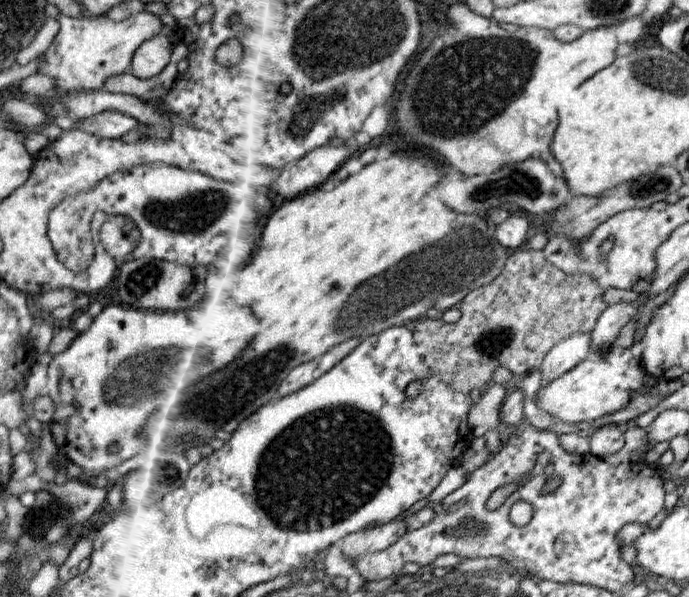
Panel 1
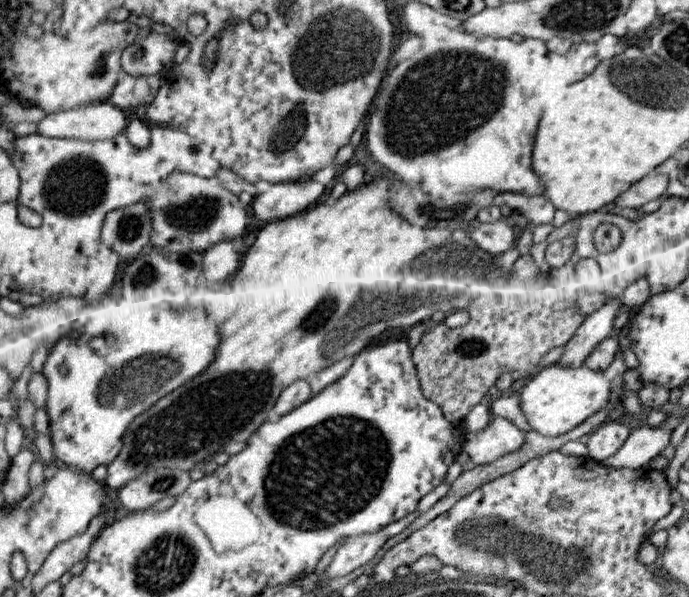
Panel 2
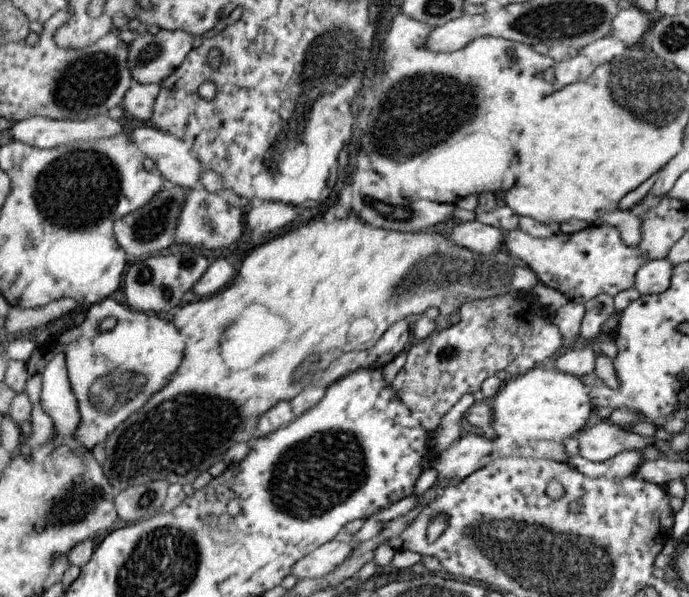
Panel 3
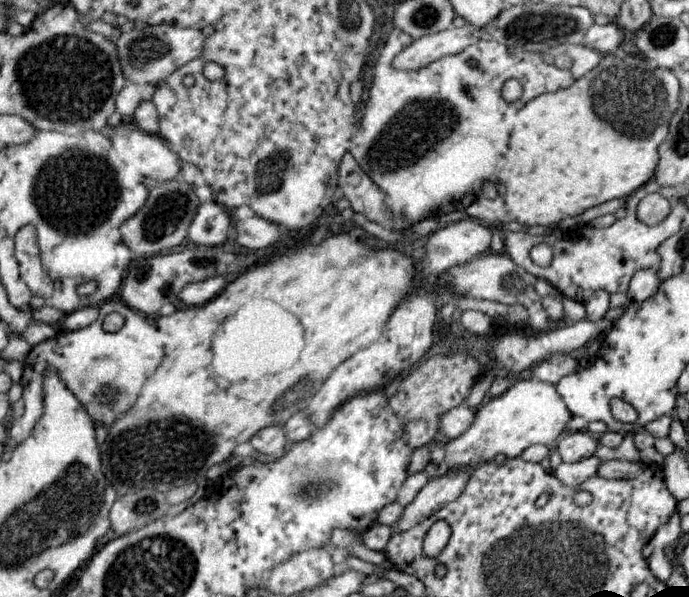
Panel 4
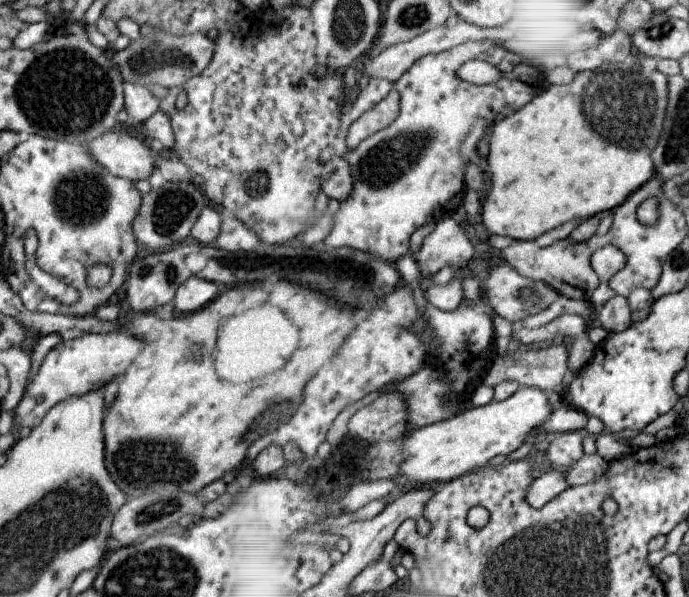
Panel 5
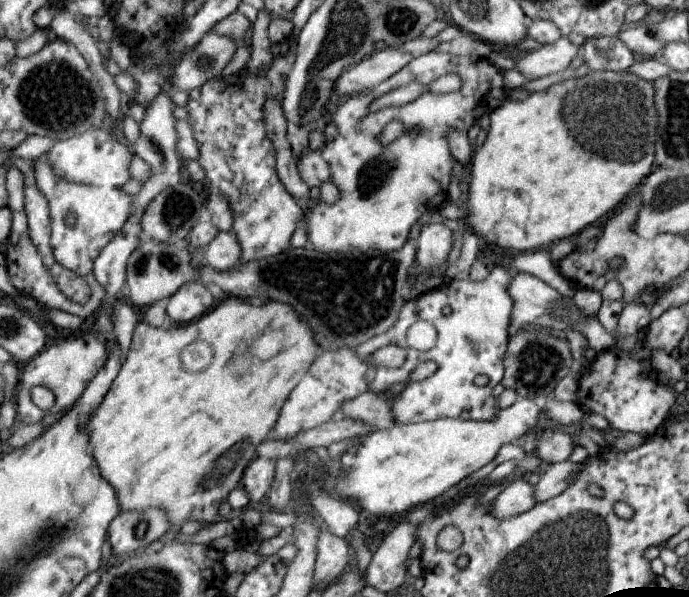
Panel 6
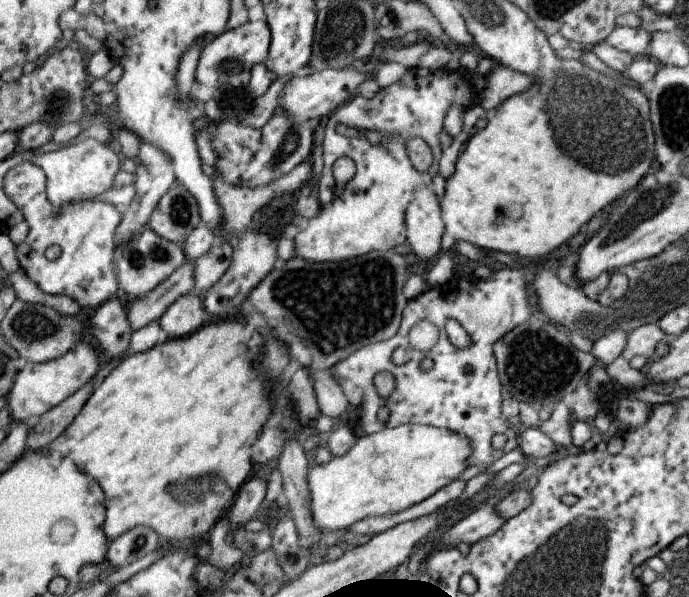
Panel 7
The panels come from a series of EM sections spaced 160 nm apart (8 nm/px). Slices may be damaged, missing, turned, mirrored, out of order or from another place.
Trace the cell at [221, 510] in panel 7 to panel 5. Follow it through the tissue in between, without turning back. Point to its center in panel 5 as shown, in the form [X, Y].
[171, 396]

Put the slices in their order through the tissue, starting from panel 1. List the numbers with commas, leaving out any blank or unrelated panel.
1, 2, 3, 4, 5, 6, 7

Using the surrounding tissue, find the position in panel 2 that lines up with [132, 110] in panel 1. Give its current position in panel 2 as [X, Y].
[129, 108]

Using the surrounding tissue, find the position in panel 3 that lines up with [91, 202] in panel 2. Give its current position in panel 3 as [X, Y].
[93, 201]

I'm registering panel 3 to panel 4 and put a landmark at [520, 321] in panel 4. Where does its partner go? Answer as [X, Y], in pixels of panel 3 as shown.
[513, 322]

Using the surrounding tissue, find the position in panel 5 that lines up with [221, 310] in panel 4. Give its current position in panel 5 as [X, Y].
[222, 305]

